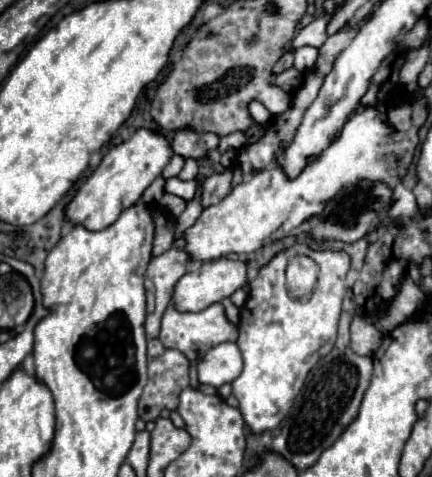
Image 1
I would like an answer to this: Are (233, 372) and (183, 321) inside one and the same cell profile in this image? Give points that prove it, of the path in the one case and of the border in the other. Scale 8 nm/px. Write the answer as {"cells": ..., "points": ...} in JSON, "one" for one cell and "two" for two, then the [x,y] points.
{"cells":"two","points":[[195,364],[203,353],[207,352],[209,349],[212,349],[214,346],[219,346],[221,343],[224,342],[236,343]]}

